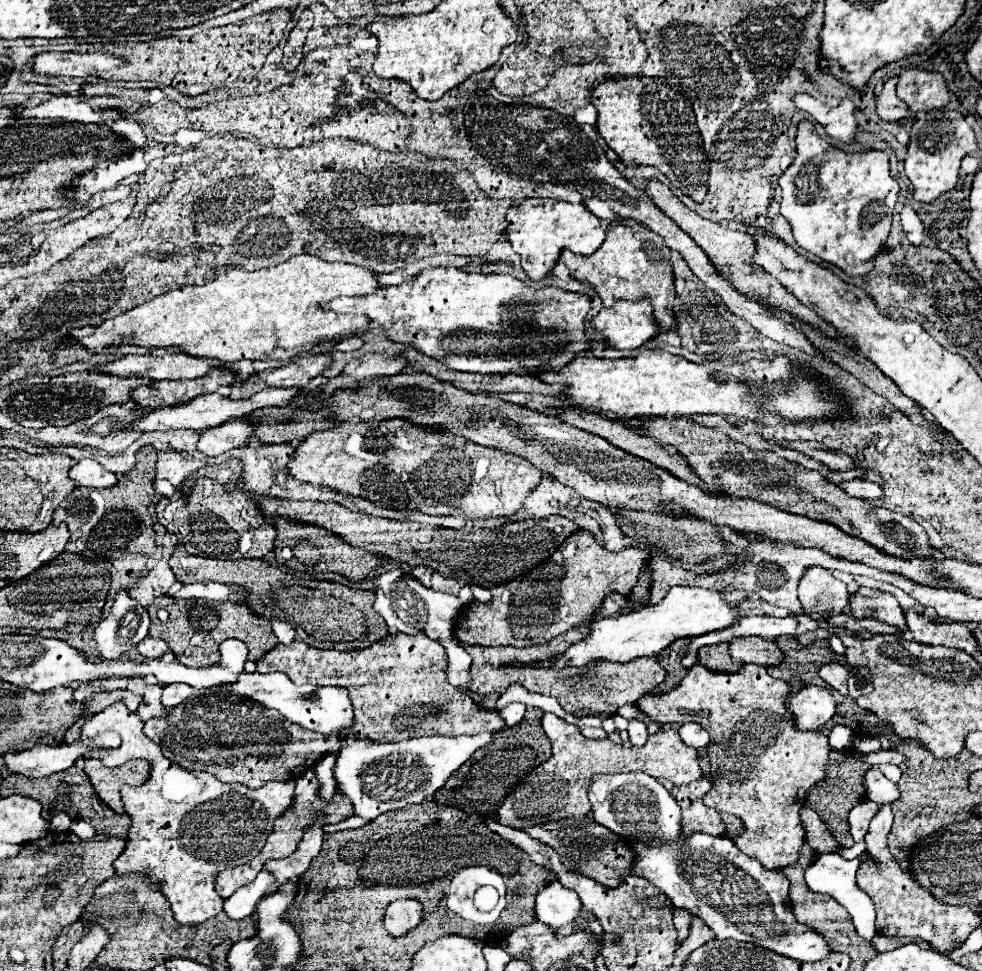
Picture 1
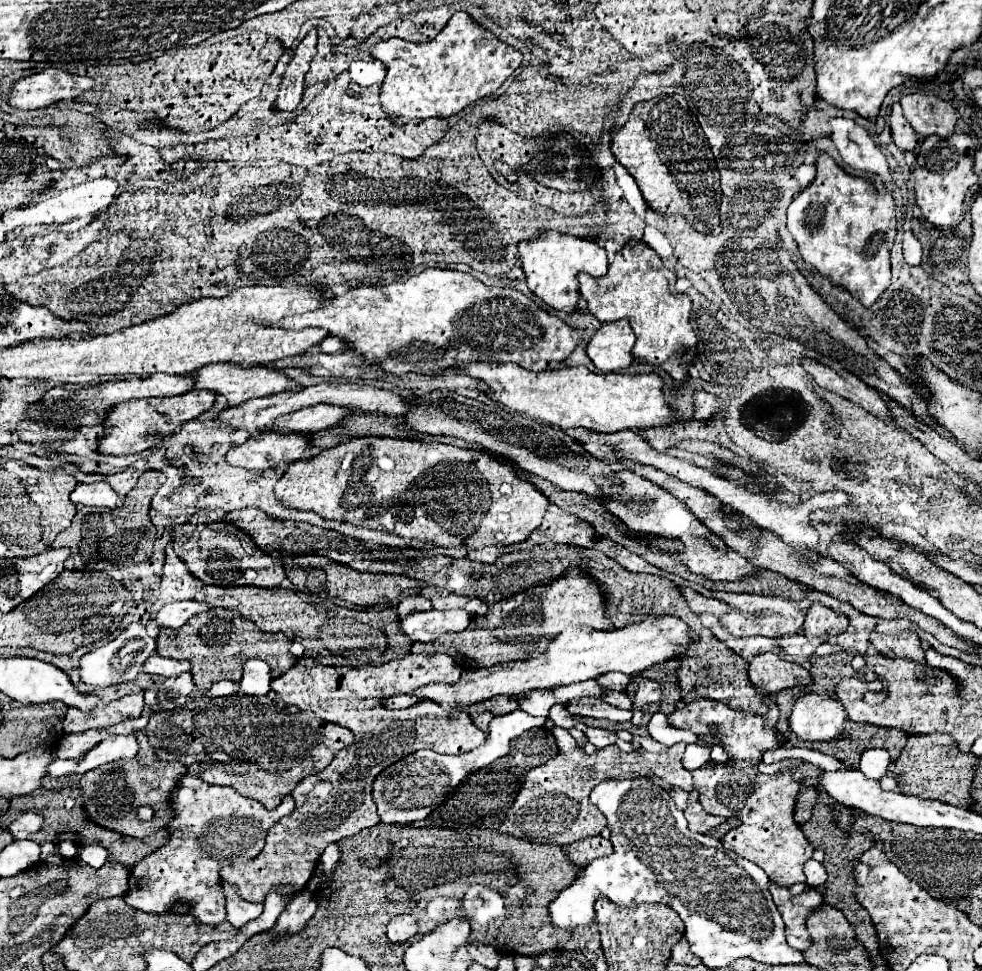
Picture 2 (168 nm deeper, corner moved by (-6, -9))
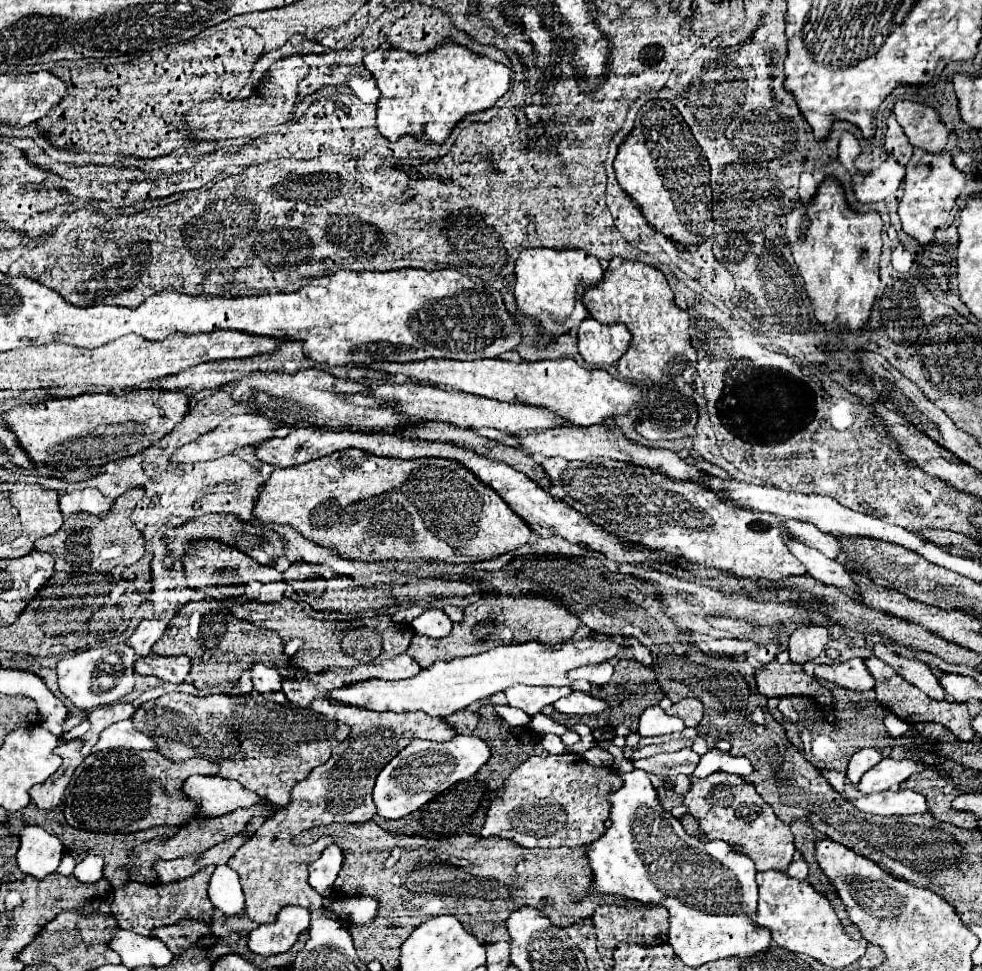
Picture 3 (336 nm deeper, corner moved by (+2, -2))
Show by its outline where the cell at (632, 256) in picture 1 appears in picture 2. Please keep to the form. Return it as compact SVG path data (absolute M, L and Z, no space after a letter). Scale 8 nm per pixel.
M628 241L614 257L604 277L588 277L578 273L580 295L588 303L588 311L598 321L630 319L636 331L634 357L652 365L660 365L676 381L688 377L688 365L696 355L696 335L690 325L690 297L676 295L676 273L666 269L654 249L640 241Z

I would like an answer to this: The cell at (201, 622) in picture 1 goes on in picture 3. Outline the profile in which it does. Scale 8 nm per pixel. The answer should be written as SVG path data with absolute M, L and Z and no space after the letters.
M220 606L220 618L186 618L186 622L170 622L162 638L154 644L154 654L186 654L192 662L194 686L198 690L218 684L236 686L240 674L254 662L262 662L266 666L282 666L290 662L284 656L284 642L276 632L268 632L256 624L236 618L226 606Z

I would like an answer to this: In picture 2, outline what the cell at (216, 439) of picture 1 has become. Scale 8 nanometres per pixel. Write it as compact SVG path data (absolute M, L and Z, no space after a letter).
M262 433L250 437L244 445L232 445L224 455L228 465L244 469L268 469L280 463L292 463L298 459L308 459L314 455L314 449L308 445L306 437L300 433L280 435L280 433Z

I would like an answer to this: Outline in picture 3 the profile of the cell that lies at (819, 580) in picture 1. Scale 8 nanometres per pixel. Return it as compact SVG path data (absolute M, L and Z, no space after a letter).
M802 626L790 634L790 662L806 664L814 660L828 642L828 630L820 626Z

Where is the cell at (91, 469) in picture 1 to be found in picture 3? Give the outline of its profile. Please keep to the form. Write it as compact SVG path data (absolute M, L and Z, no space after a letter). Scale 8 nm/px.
M86 488L86 490L70 492L70 494L60 494L60 512L64 514L64 518L68 518L76 512L102 516L108 510L110 510L108 500L96 488Z

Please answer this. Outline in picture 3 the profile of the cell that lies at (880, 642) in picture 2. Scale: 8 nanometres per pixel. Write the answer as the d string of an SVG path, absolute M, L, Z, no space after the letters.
M876 644L874 646L874 656L880 658L882 662L886 662L888 666L892 666L906 682L918 686L922 692L926 692L930 698L934 700L946 700L946 692L944 688L940 686L938 678L934 676L934 672L922 664L918 658L902 658L902 656L896 656L890 652L888 646L884 644Z

